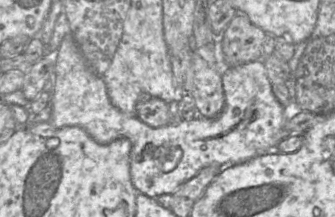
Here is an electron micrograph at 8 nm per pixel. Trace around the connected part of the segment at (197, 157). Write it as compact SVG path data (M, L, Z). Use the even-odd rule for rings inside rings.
M71 32L62 39L57 50L54 67L54 86L51 92L52 112L49 123L56 127L77 126L94 141L107 144L120 138L131 142L131 181L138 193L155 198L173 193L181 184L195 176L203 168L212 165L232 165L248 161L277 148L279 132L286 120L286 109L272 92L263 60L230 66L221 75L225 95L223 111L213 119L196 116L192 120L161 127L152 127L137 116L129 116L117 109L110 101L102 76L96 74L80 52Z

